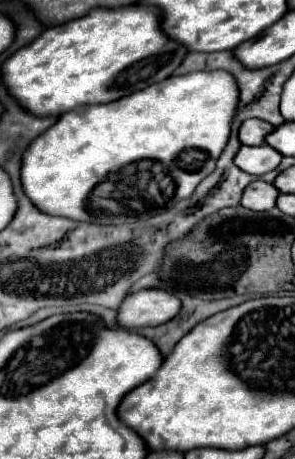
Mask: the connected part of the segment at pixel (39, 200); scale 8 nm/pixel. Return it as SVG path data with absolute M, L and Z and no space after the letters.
M225 70L189 72L171 76L155 86L123 96L109 104L87 104L61 118L23 154L21 182L33 204L53 216L91 222L95 214L87 210L91 190L107 178L111 170L151 158L159 160L175 182L175 198L169 206L189 198L197 184L207 178L227 144L231 122L237 114L235 76Z

